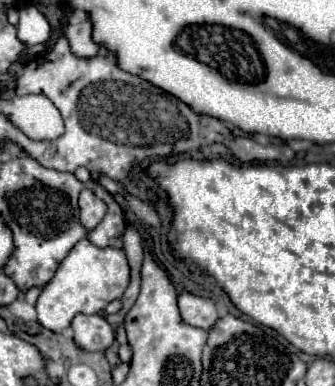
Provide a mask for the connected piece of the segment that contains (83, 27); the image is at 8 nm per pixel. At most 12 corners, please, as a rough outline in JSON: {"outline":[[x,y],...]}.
{"outline":[[88,19],[72,21],[64,37],[78,59],[94,57],[100,51],[90,39]]}

